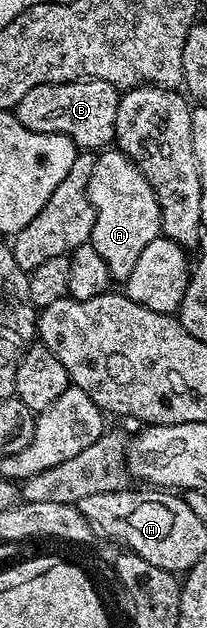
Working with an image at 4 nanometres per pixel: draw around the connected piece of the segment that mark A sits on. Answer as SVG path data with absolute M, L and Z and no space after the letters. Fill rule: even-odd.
M115 146L101 151L96 156L94 174L90 174L88 197L96 211L90 242L94 246L94 250L98 250L98 255L108 263L113 281L123 282L126 278L130 278L130 270L134 270L134 262L138 262L142 250L146 250L146 246L150 246L150 242L154 242L154 238L161 235L158 198L154 194L150 182L146 182L142 170L138 170L138 166L134 166L130 157Z

